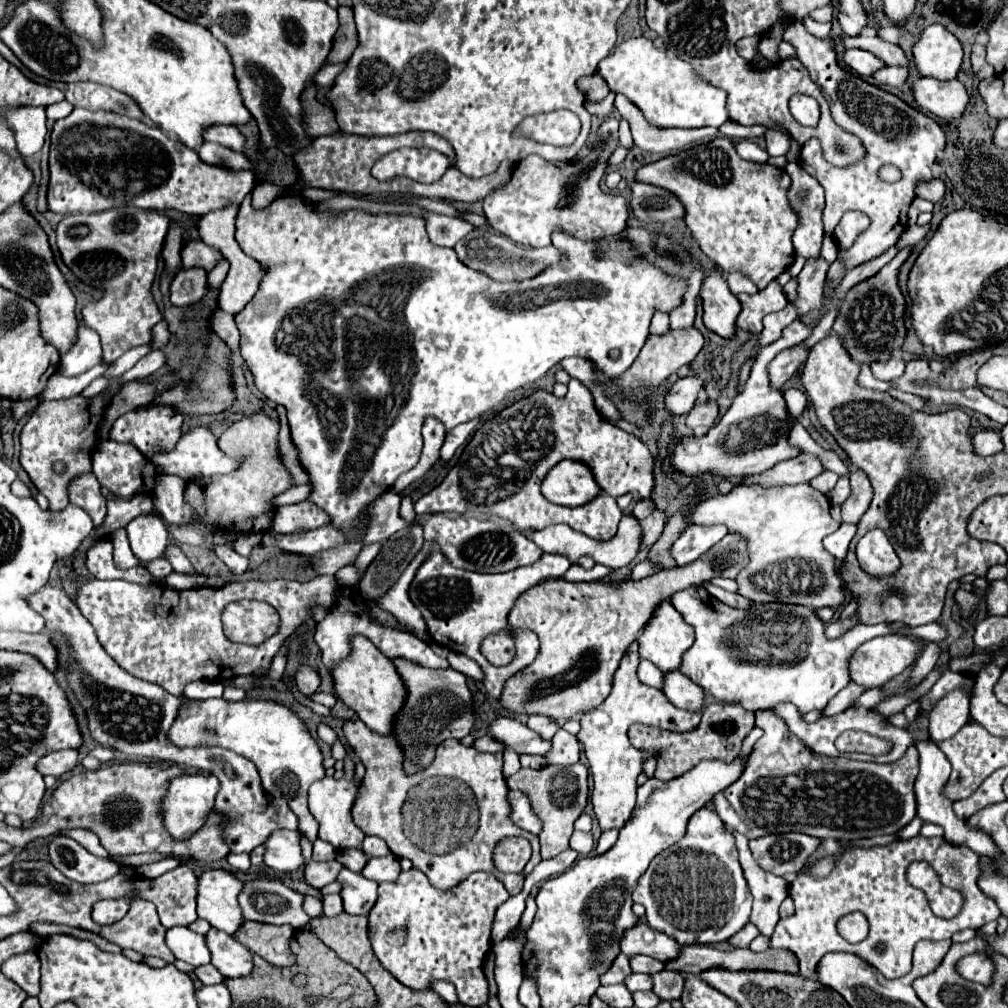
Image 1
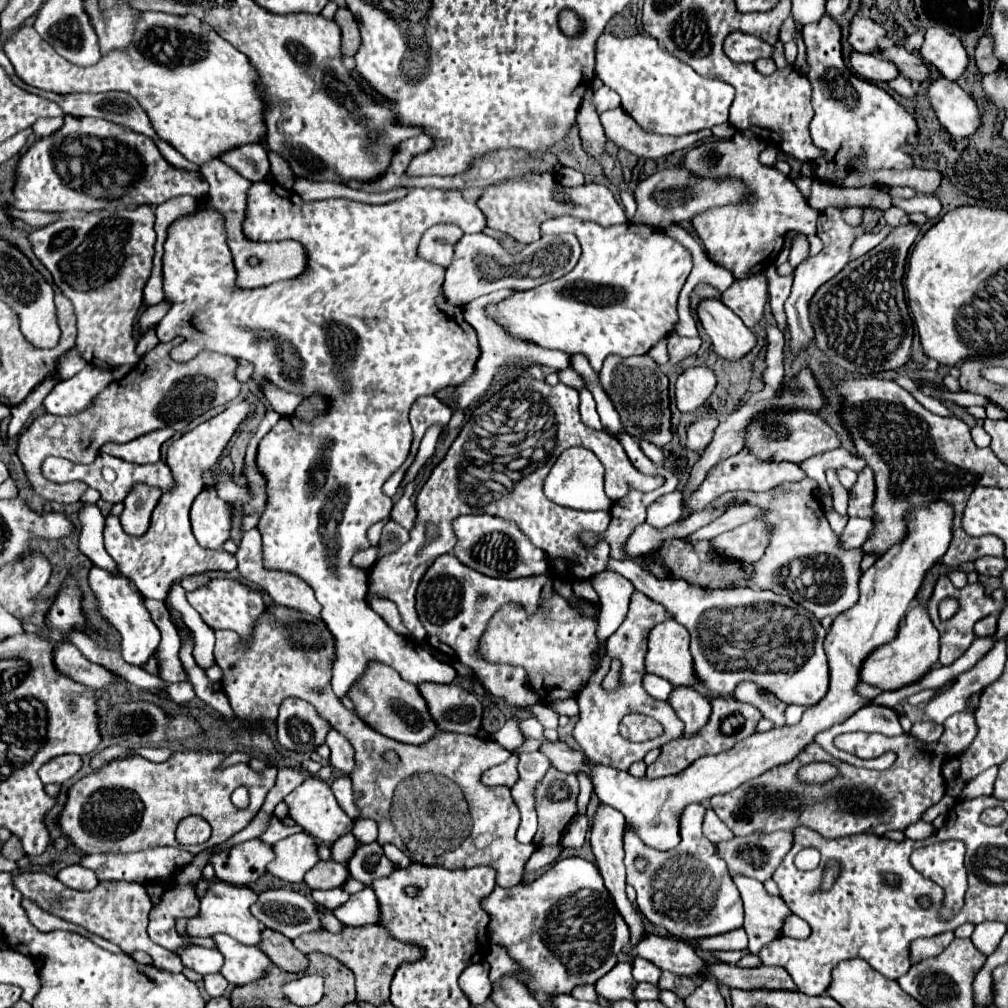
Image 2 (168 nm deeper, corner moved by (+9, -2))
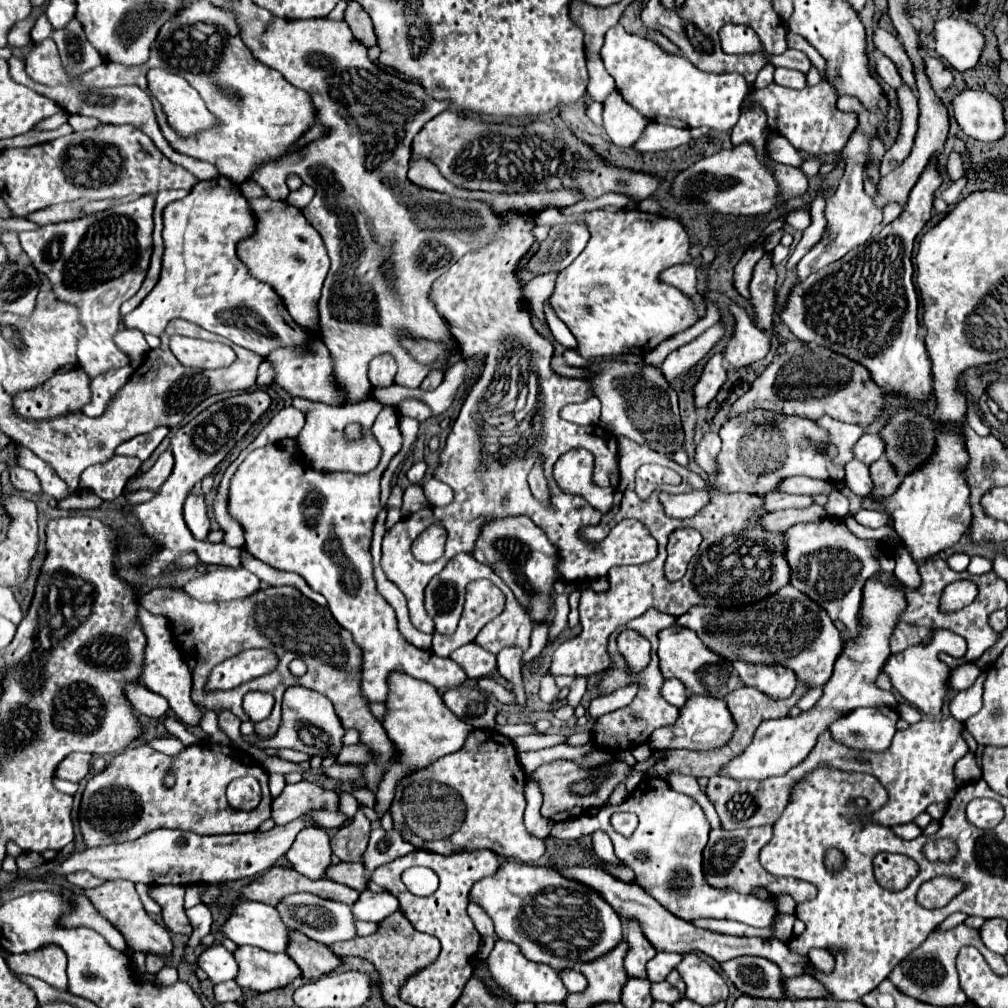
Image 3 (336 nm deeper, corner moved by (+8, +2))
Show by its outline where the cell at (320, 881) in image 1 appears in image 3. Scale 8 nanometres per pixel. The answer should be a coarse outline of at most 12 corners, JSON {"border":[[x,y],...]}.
{"border":[[362,862],[328,866],[326,878],[338,884],[366,890]]}

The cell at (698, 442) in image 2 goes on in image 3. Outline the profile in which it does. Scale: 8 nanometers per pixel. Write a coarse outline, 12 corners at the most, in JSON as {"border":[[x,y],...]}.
{"border":[[706,432],[694,460],[704,472],[716,474],[720,452],[718,432]]}

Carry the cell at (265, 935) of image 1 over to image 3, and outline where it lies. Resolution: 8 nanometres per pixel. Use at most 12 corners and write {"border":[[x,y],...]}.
{"border":[[292,930],[286,954],[306,980],[340,966],[328,946]]}

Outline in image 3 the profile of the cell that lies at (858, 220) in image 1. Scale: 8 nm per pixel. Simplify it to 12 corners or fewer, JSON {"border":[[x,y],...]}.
{"border":[[852,134],[846,172],[826,198],[826,238],[796,266],[798,282],[858,244],[882,222],[864,194],[868,138]]}

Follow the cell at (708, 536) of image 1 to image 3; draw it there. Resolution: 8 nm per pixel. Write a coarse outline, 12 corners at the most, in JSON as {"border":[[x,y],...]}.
{"border":[[782,492],[762,496],[766,512],[806,508],[812,496],[790,496]]}

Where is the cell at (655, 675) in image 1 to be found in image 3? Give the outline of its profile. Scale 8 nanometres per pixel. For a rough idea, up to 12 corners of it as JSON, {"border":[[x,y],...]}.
{"border":[[676,678],[666,680],[662,698],[682,708],[688,690]]}

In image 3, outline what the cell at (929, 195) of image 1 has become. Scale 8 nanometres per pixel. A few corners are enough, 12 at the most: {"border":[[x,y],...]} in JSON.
{"border":[[952,152],[946,164],[950,180],[962,176],[962,156]]}

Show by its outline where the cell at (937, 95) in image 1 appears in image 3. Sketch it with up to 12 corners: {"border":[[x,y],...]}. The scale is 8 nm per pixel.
{"border":[[962,90],[954,118],[970,138],[1004,134],[1002,104],[984,90]]}

